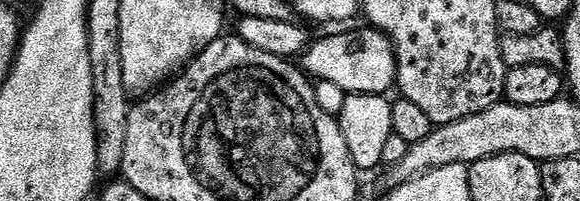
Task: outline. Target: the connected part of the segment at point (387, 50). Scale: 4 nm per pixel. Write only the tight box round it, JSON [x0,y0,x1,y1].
[299,29,397,95]

